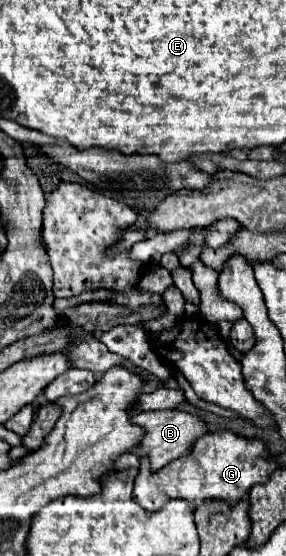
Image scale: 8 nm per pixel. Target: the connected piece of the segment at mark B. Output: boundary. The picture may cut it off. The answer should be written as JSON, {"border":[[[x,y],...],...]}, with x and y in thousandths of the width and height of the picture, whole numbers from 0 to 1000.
{"border":[[[545,737],[545,741],[490,741],[490,745],[462,745],[462,759],[483,766],[510,770],[510,781],[497,788],[497,795],[483,795],[483,802],[469,806],[469,817],[483,824],[517,824],[524,827],[524,842],[531,849],[559,845],[566,838],[580,838],[587,831],[629,824],[629,820],[657,820],[671,795],[720,781],[727,770],[720,763],[685,748],[685,745],[657,745],[657,741],[622,741],[622,737]]]}

